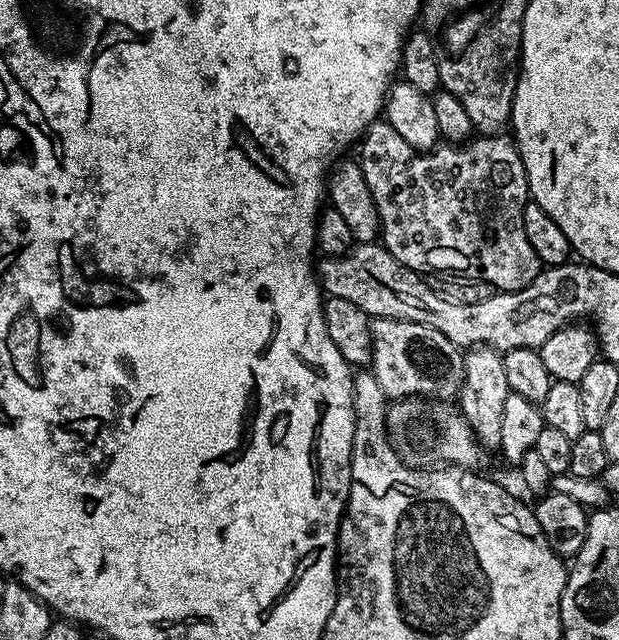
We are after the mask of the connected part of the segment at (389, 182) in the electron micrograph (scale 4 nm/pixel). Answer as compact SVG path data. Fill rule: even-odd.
M379 120L368 127L360 139L362 175L368 184L368 192L372 192L372 200L376 202L380 216L380 224L382 225L380 231L381 245L386 247L386 251L393 258L400 260L400 264L404 264L409 270L417 270L423 276L429 275L428 273L446 274L451 270L454 273L451 275L461 276L466 280L486 282L498 292L523 290L528 288L528 284L532 284L532 280L536 280L536 276L544 267L542 261L536 256L536 252L532 252L532 244L528 244L528 236L524 236L524 216L522 215L530 198L530 185L526 179L526 169L522 163L522 157L518 154L517 145L509 137L506 137L507 139L502 137L506 136L501 133L475 136L470 141L461 144L439 144L429 152L415 152L408 144L408 140L403 140L400 137L400 132L396 132L396 128L392 128L390 122Z

